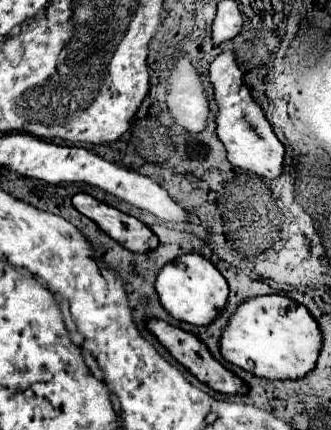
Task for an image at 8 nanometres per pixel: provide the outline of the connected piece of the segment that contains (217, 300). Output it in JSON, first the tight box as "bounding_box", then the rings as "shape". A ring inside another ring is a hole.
{"bounding_box":[156,253,228,327],"shape":[[[190,253],[178,257],[174,263],[168,263],[162,267],[156,279],[156,291],[160,297],[162,307],[178,321],[196,325],[196,327],[206,327],[210,325],[226,307],[228,301],[228,283],[222,277],[222,273],[204,257]]]}

